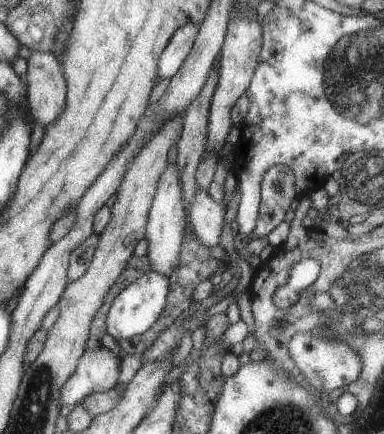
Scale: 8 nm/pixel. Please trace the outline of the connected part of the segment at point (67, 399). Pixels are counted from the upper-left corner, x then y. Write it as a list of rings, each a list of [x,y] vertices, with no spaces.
[[[97,347],[78,358],[76,369],[60,388],[59,406],[65,411],[91,393],[100,393],[117,386],[118,356],[105,347]]]

